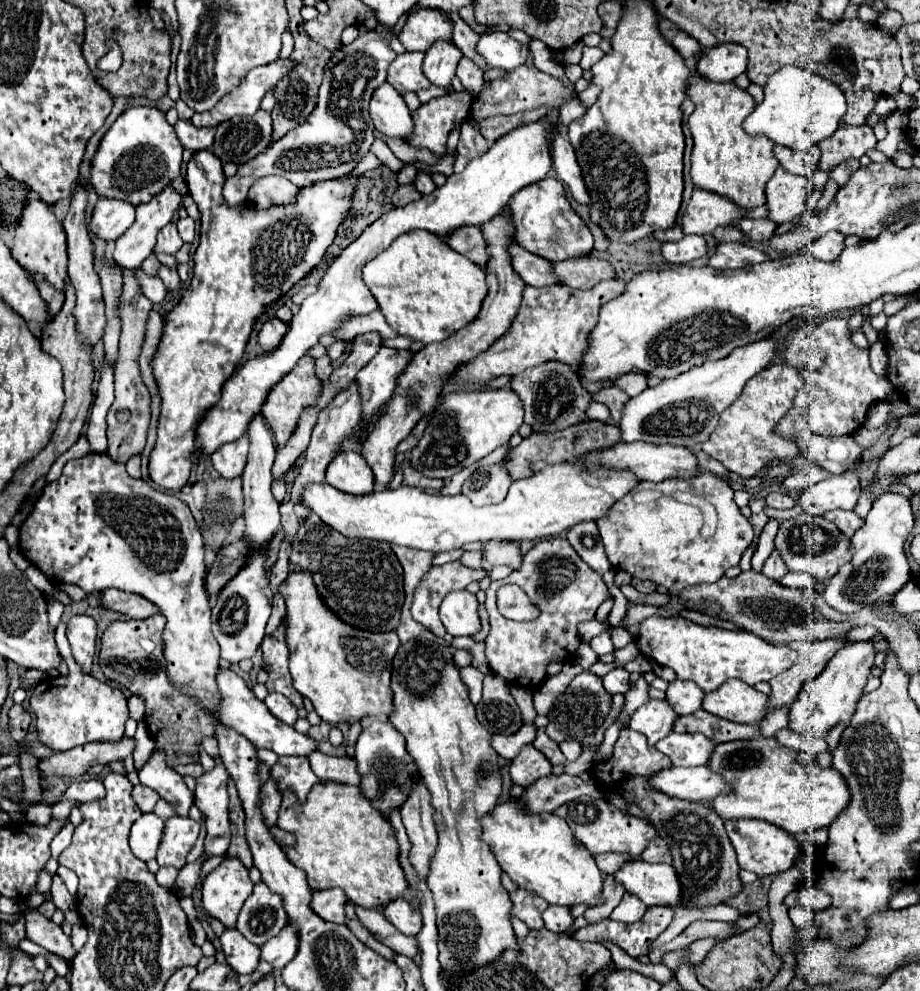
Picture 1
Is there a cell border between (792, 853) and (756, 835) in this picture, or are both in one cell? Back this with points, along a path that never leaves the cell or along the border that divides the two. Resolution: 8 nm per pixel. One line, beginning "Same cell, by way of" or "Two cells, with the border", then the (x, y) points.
Same cell, by way of (780, 843), (763, 836)

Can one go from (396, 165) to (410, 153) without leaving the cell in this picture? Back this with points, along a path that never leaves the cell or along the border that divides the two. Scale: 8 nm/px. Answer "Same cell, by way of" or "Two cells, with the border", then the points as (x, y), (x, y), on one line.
Two cells, with the border (375, 138), (386, 142), (394, 156), (405, 164)

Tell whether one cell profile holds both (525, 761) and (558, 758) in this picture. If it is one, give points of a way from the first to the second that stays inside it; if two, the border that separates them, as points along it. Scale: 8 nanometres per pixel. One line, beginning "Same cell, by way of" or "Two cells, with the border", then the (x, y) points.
Two cells, with the border (532, 744), (534, 748), (537, 748), (550, 760), (553, 766)

